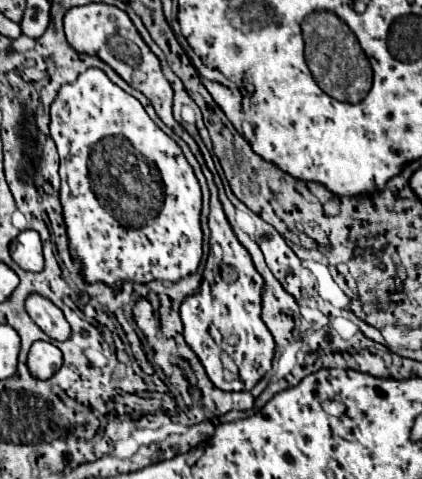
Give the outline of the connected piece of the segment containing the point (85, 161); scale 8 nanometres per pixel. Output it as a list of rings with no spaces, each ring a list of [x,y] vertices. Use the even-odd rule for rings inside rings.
[[[88,68],[88,70],[86,70],[86,72],[82,72],[82,74],[80,74],[80,76],[78,76],[78,78],[76,78],[76,82],[72,82],[72,84],[64,84],[64,86],[62,86],[62,88],[60,88],[60,90],[58,90],[58,96],[56,96],[56,100],[54,100],[54,102],[52,102],[52,106],[50,106],[50,138],[52,138],[52,140],[54,140],[54,144],[56,144],[56,148],[58,148],[58,156],[60,156],[60,170],[58,170],[58,174],[60,174],[60,192],[58,192],[58,198],[60,198],[60,202],[62,202],[62,218],[64,218],[64,226],[66,226],[66,236],[68,236],[68,250],[70,250],[70,256],[72,256],[72,258],[74,258],[74,260],[78,260],[78,262],[80,262],[80,264],[82,264],[82,270],[80,270],[80,272],[82,272],[82,278],[84,278],[84,282],[86,282],[86,284],[94,284],[94,282],[102,282],[102,284],[106,284],[106,286],[110,286],[110,288],[112,288],[112,290],[116,290],[116,292],[118,292],[118,290],[122,290],[122,284],[124,284],[124,282],[134,282],[134,284],[148,284],[148,282],[152,282],[152,280],[160,280],[160,282],[178,282],[178,280],[180,280],[180,278],[184,278],[184,276],[188,276],[188,274],[194,274],[194,270],[198,270],[198,264],[200,264],[200,258],[202,258],[202,230],[200,230],[200,206],[202,206],[202,194],[200,194],[200,186],[198,186],[198,180],[196,180],[196,176],[194,176],[194,170],[192,170],[192,166],[190,166],[190,164],[188,164],[188,160],[186,160],[186,158],[184,158],[184,154],[182,154],[182,150],[180,150],[180,146],[178,146],[178,144],[176,144],[176,142],[174,142],[174,140],[172,140],[172,138],[170,138],[170,136],[166,136],[166,134],[164,134],[164,132],[162,132],[162,130],[160,130],[160,128],[158,128],[158,126],[156,126],[156,124],[154,124],[154,122],[152,122],[152,120],[150,120],[150,116],[148,116],[148,114],[146,114],[146,110],[144,110],[144,106],[142,106],[142,104],[140,104],[140,102],[138,102],[138,100],[136,100],[136,98],[134,98],[134,96],[130,96],[130,94],[126,94],[126,92],[124,92],[124,90],[122,90],[122,88],[118,88],[118,86],[116,86],[116,84],[114,84],[114,82],[112,82],[112,80],[110,80],[110,78],[108,78],[108,76],[106,76],[106,74],[104,74],[104,72],[102,72],[102,70],[100,70],[100,68]],[[140,192],[144,192],[144,194],[142,194],[142,198],[140,198],[140,200],[138,200],[138,202],[132,202],[132,200],[130,200],[130,198],[124,198],[124,196],[126,196],[126,194],[128,194],[128,196],[130,196],[130,194],[136,194],[136,196],[140,196]],[[114,210],[118,210],[118,212],[120,212],[120,216],[124,216],[124,214],[140,214],[140,216],[144,216],[144,214],[148,214],[148,216],[144,216],[144,218],[146,218],[146,220],[132,220],[132,222],[130,222],[130,224],[138,224],[138,226],[136,226],[136,228],[128,228],[128,226],[124,226],[124,224],[128,224],[128,222],[126,222],[126,220],[124,220],[124,218],[120,218],[120,220],[118,220],[118,216],[116,216],[116,214],[114,214]]]

